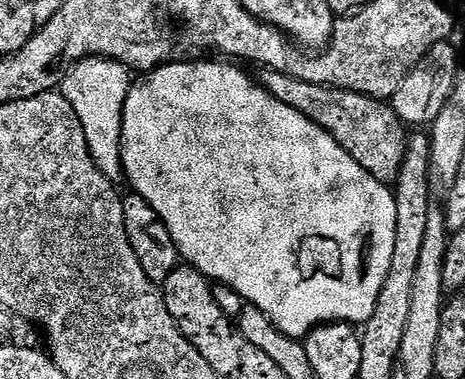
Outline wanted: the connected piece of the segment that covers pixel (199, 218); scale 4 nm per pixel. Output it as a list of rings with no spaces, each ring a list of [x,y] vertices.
[[[201,58],[198,64],[174,62],[162,64],[152,72],[142,75],[141,80],[130,87],[127,102],[123,110],[123,134],[121,135],[121,157],[125,167],[125,179],[128,187],[136,195],[142,196],[163,218],[175,246],[181,251],[181,259],[190,268],[198,268],[210,281],[231,286],[245,299],[246,304],[259,306],[283,330],[283,334],[305,338],[313,329],[324,324],[344,322],[352,326],[364,325],[379,302],[379,290],[391,270],[391,253],[395,250],[395,198],[388,184],[381,184],[327,130],[323,130],[311,118],[299,114],[287,102],[279,102],[269,91],[262,88],[244,72],[244,67],[233,62],[218,62],[216,59]]]

